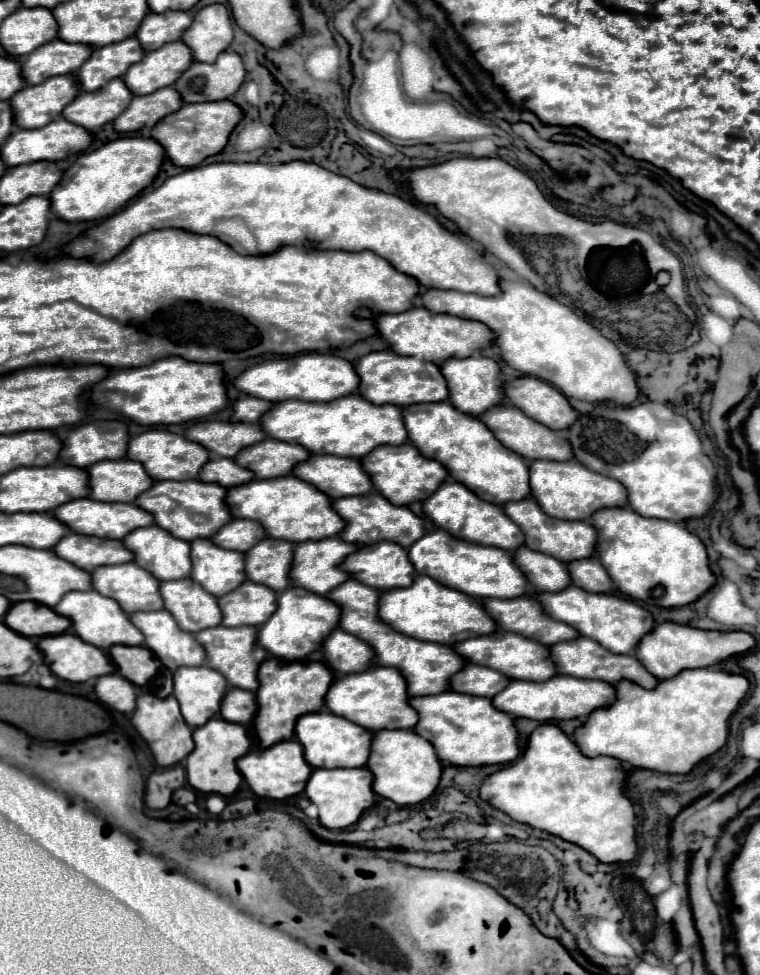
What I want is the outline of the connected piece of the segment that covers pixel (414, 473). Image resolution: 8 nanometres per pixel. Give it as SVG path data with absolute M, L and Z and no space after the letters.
M405 442L401 446L379 446L361 458L361 464L371 476L375 488L383 492L383 496L387 496L387 500L391 500L395 506L409 506L413 502L427 500L427 496L431 496L431 492L435 492L435 488L439 488L439 484L443 484L449 476L443 464L425 458L411 442Z

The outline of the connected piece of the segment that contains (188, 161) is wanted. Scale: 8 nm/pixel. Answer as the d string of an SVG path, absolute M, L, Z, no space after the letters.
M231 100L203 102L203 104L183 104L183 108L171 116L165 116L155 124L151 136L165 148L173 164L183 168L195 168L205 158L215 156L225 150L231 132L245 118L245 112Z

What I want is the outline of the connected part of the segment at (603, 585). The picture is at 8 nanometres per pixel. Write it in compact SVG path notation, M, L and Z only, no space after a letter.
M597 556L571 562L569 564L569 574L571 574L573 584L587 590L587 592L607 594L607 592L613 590L613 580L609 578L607 570L603 568L603 564Z

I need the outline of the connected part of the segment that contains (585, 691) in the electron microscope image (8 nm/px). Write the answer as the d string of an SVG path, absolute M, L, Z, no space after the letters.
M555 676L547 682L525 682L513 680L503 692L493 698L495 708L517 716L531 718L539 722L547 720L585 720L591 712L599 708L609 708L615 702L615 688L611 684L603 684L603 680L575 680L573 676Z

